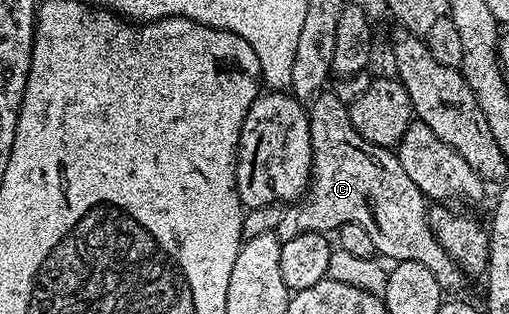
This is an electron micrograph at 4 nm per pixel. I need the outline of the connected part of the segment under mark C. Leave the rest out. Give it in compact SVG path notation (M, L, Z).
M331 92L316 94L311 99L306 113L310 128L310 144L312 145L312 181L310 189L304 197L297 198L285 209L282 220L279 221L274 231L276 237L281 242L285 242L294 240L294 236L302 236L306 232L327 235L329 232L339 230L340 226L347 222L362 224L362 228L366 228L370 240L374 240L377 255L383 256L385 259L392 258L393 263L426 264L426 268L430 268L430 272L434 272L434 280L438 280L441 291L459 291L456 289L466 281L466 275L460 265L444 251L442 244L438 244L428 223L429 199L425 198L424 193L418 188L418 184L414 184L414 180L410 180L410 176L406 176L395 153L389 147L370 144L370 140L358 136L354 124L350 124L347 105L342 100L338 100L336 94Z

